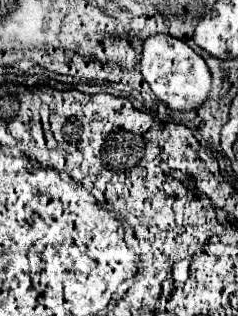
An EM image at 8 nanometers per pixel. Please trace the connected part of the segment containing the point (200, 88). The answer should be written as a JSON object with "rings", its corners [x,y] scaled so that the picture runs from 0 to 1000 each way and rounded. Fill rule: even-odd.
{"rings":[[[693,108],[618,120],[601,139],[588,209],[601,247],[634,272],[643,297],[676,323],[693,323],[718,348],[777,354],[853,335],[887,278],[887,228],[853,196],[853,184],[811,152],[794,152],[769,127]]]}

